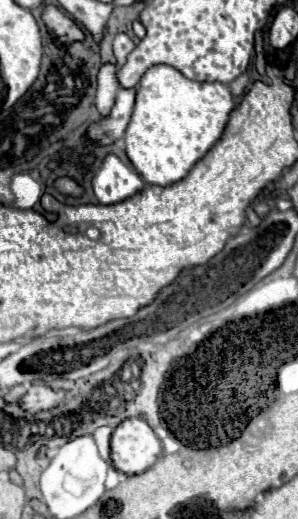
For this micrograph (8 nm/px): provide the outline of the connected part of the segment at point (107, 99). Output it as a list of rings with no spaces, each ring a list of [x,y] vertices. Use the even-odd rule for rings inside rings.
[[[104,64],[100,66],[100,72],[98,72],[98,92],[96,92],[96,108],[102,116],[108,116],[112,104],[114,104],[114,98],[116,98],[116,92],[120,90],[118,86],[118,80],[116,80],[116,66],[114,64]]]

